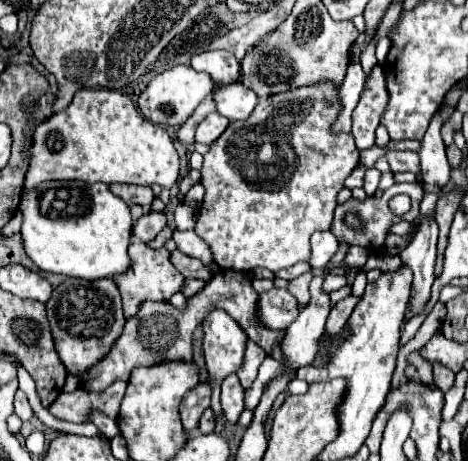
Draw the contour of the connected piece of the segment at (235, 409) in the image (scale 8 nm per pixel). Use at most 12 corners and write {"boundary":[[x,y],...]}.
{"boundary":[[235,373],[221,383],[225,419],[237,423],[243,411],[243,393]]}

